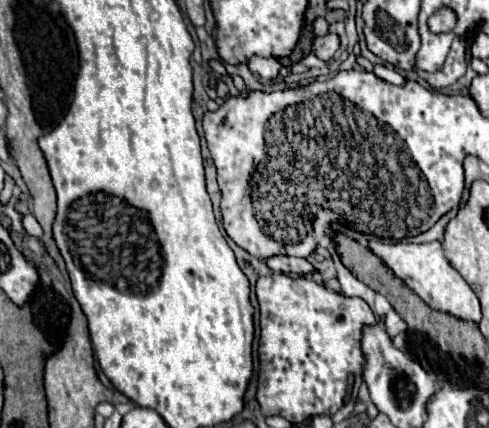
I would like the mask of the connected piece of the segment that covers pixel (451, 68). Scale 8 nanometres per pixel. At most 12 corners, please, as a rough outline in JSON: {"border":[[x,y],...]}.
{"border":[[456,35],[440,71],[416,69],[432,89],[444,89],[466,73],[466,43]]}

